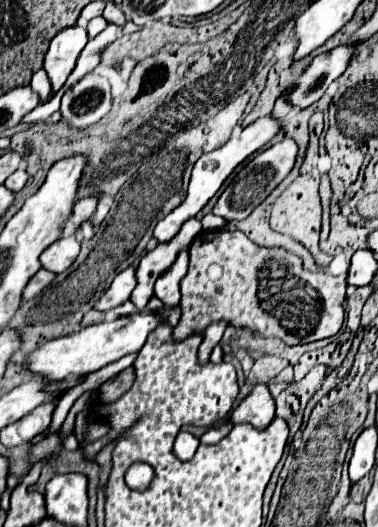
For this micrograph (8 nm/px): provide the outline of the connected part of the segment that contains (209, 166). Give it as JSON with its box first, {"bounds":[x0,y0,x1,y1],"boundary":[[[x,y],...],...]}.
{"bounds":[153,115,279,243],"boundary":[[[267,115],[267,117],[259,119],[259,121],[255,121],[253,125],[245,127],[241,133],[235,133],[235,135],[233,135],[225,145],[221,145],[219,149],[215,149],[215,151],[211,151],[211,153],[205,153],[205,155],[195,163],[195,167],[193,167],[193,175],[191,175],[191,183],[189,183],[185,201],[183,201],[179,207],[175,207],[165,219],[161,219],[161,221],[157,223],[157,227],[155,227],[155,231],[153,231],[153,239],[157,239],[157,243],[167,243],[167,241],[171,241],[171,239],[179,233],[181,225],[183,225],[187,219],[193,219],[193,217],[209,203],[209,199],[219,191],[219,187],[223,185],[223,181],[227,179],[227,175],[231,175],[233,169],[235,169],[239,163],[243,163],[249,155],[253,155],[255,151],[259,151],[259,149],[261,149],[269,139],[273,139],[277,133],[279,133],[279,123],[277,123],[275,119],[271,119],[271,115]]]}

